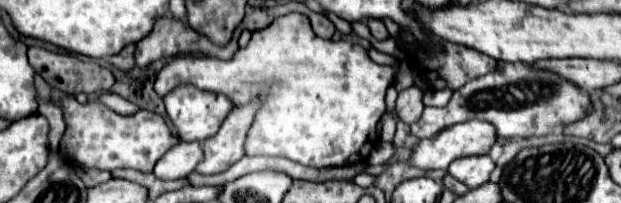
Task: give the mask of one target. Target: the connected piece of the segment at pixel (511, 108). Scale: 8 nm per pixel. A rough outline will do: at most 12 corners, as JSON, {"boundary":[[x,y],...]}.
{"boundary":[[529,63],[425,107],[411,133],[427,139],[469,119],[501,139],[547,135],[591,113],[591,97]]}

